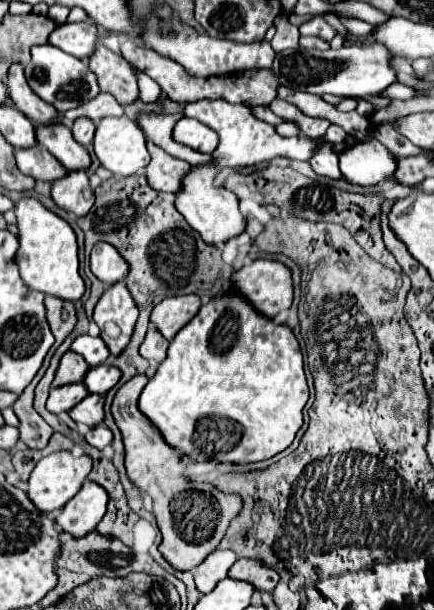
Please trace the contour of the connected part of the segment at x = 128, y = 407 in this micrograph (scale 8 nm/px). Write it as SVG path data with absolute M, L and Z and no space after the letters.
M140 374L132 376L126 384L122 384L112 402L112 416L124 438L126 472L130 480L152 498L152 510L162 532L162 542L158 550L174 570L186 572L196 568L210 552L216 550L232 516L240 512L242 500L240 496L228 496L216 490L186 490L188 480L182 476L184 464L180 462L180 456L176 454L176 450L168 448L164 440L160 440L160 434L152 428L152 424L148 424L148 420L144 420L144 414L140 414L136 408L136 400L146 382L148 378Z

